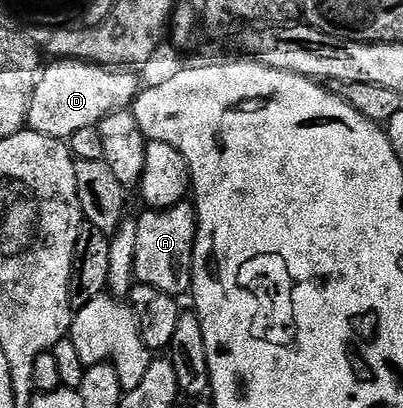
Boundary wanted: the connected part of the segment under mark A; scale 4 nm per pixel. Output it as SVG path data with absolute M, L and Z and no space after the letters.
M191 203L175 204L172 208L144 210L136 220L138 246L134 254L134 276L162 294L177 298L192 290L192 251L196 245L196 210Z

